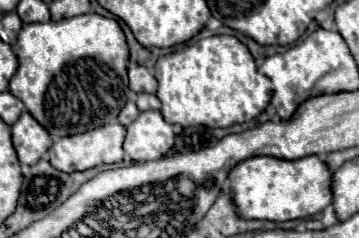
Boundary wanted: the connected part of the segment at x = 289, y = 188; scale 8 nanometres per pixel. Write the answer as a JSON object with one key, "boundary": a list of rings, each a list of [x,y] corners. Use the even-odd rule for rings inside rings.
{"boundary":[[[271,156],[247,158],[229,172],[229,182],[235,212],[243,220],[287,222],[311,218],[331,204],[331,170],[319,156],[307,156],[293,162]]]}

